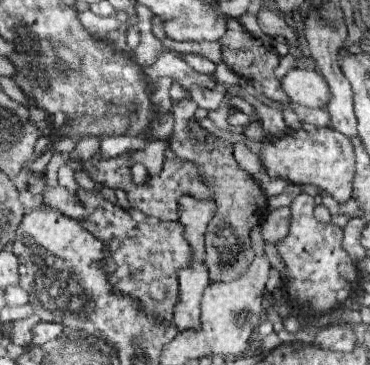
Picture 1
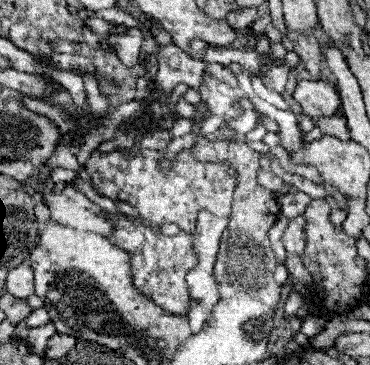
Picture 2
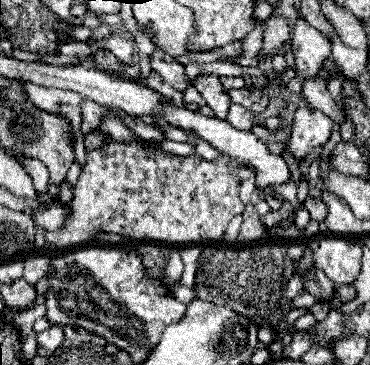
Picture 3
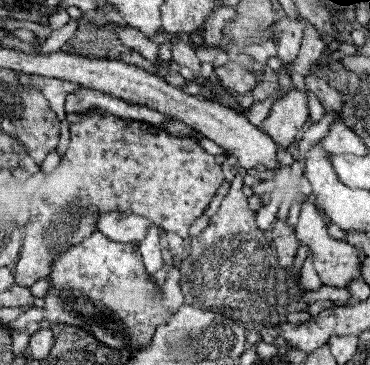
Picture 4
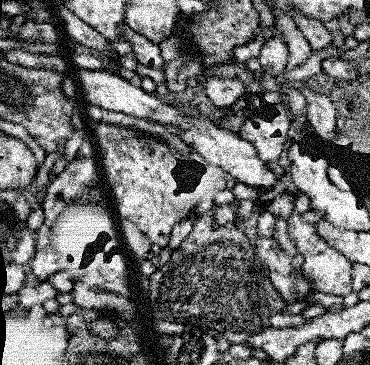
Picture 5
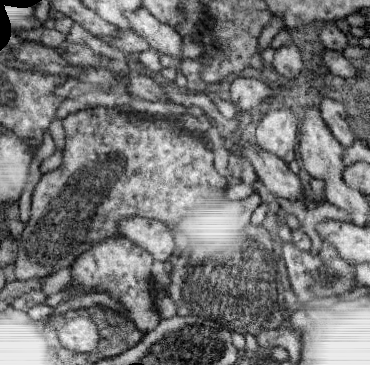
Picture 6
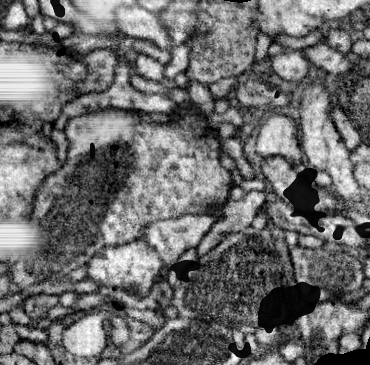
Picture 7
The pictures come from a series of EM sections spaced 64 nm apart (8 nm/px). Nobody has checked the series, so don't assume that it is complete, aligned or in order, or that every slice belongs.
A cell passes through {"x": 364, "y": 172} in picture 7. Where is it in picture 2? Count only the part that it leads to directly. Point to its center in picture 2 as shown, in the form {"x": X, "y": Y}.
{"x": 343, "y": 163}

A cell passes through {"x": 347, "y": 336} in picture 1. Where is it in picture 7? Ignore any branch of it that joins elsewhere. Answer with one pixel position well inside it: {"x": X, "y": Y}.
{"x": 350, "y": 343}

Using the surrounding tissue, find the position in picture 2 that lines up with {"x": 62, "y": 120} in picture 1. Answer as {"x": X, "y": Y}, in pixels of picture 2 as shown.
{"x": 76, "y": 129}

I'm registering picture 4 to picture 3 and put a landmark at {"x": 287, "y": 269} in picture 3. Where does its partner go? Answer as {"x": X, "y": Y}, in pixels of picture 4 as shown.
{"x": 277, "y": 270}

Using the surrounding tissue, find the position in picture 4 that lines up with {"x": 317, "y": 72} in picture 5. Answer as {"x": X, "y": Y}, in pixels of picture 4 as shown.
{"x": 328, "y": 69}

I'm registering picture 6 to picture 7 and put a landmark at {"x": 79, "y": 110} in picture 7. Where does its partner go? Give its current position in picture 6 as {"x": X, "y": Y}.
{"x": 77, "y": 108}

